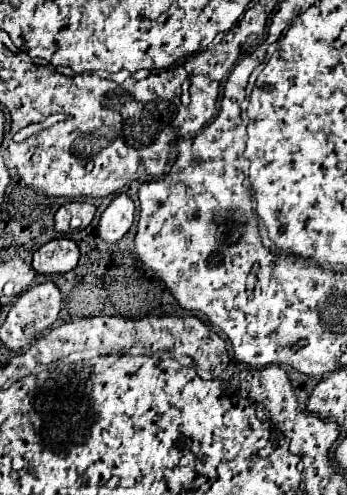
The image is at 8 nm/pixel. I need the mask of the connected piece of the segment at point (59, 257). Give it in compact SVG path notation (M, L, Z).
M53 239L39 247L33 255L33 267L37 273L51 275L51 273L67 273L75 269L79 261L79 247L73 239Z

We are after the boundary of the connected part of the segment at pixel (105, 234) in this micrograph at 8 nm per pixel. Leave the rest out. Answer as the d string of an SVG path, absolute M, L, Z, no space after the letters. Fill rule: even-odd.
M127 193L117 195L103 211L99 221L99 237L107 243L117 243L133 225L135 205Z

